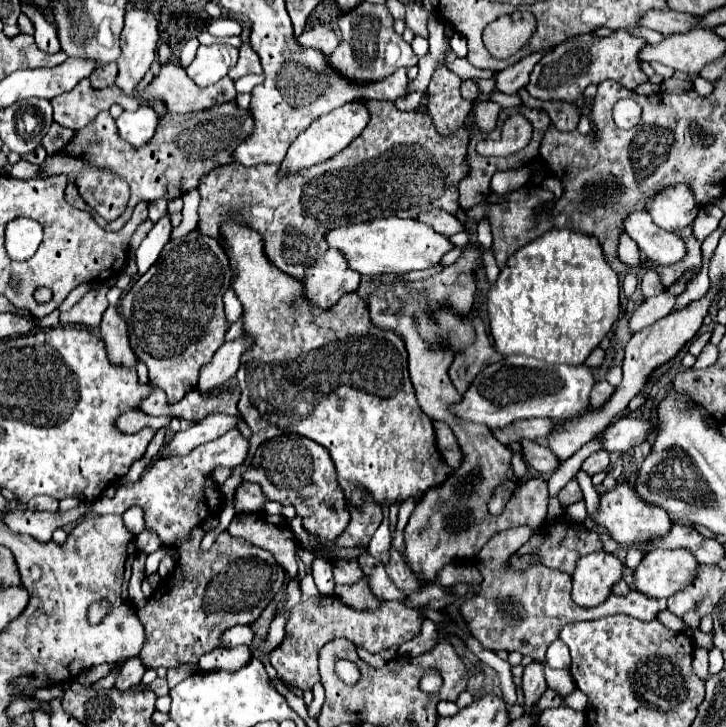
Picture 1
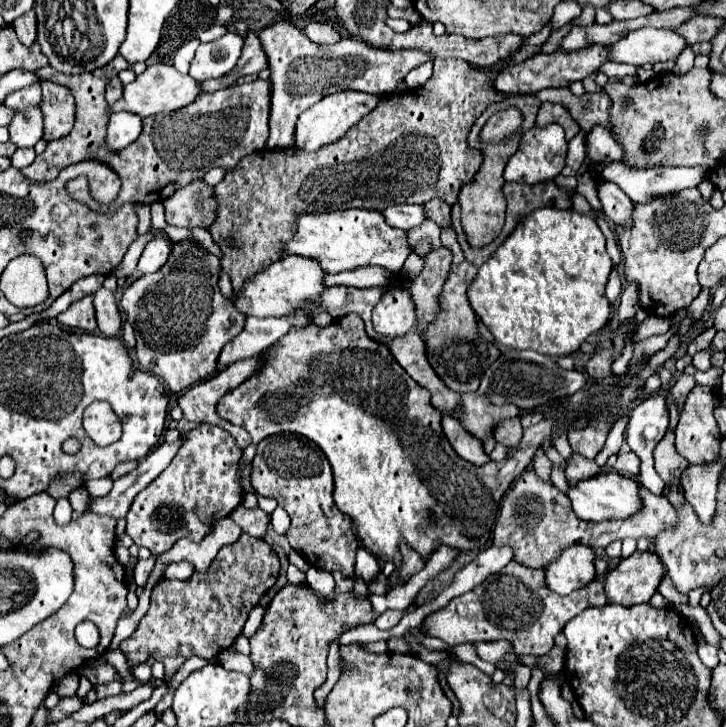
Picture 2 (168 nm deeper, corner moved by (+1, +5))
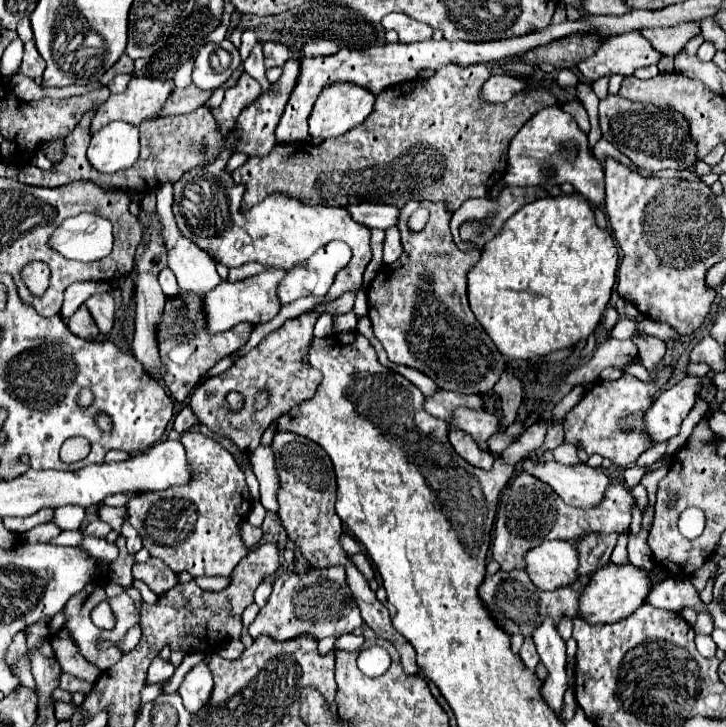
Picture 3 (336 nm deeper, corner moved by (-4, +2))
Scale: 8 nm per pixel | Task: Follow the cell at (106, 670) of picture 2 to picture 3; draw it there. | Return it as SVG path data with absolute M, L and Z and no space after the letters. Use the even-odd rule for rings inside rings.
M62 628L60 632L54 634L52 638L52 648L54 648L54 654L56 654L56 660L62 668L62 672L68 672L80 680L88 680L88 682L94 682L100 672L96 666L92 666L88 660L84 660L80 654L78 654L78 646L74 644L72 636L66 632L66 628Z

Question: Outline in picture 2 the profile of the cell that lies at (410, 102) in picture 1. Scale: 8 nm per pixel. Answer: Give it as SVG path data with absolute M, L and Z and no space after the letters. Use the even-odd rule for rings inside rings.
M343 91L335 95L323 97L319 103L309 107L305 113L299 115L297 129L295 129L295 145L303 151L317 151L337 139L341 139L353 125L357 125L369 111L375 109L380 97L369 95L369 93L359 93L359 91Z

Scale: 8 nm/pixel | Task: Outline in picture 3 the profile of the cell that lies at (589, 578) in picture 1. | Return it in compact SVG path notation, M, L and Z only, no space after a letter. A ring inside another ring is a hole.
M544 540L540 546L528 550L522 560L532 584L542 590L564 588L578 578L576 548L562 540Z

